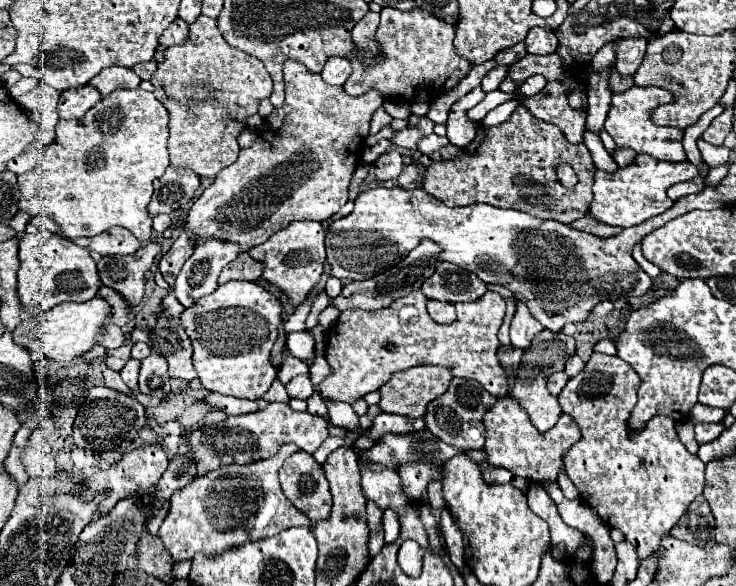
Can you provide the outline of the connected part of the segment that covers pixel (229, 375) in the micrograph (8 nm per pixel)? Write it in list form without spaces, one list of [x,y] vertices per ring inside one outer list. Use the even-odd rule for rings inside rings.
[[[234,280],[218,286],[216,292],[198,300],[194,308],[184,310],[180,324],[192,340],[194,368],[206,390],[260,400],[272,386],[278,370],[272,366],[270,350],[282,324],[282,304],[258,282]]]

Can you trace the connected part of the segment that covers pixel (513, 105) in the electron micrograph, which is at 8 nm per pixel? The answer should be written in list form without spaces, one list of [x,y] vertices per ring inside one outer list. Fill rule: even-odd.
[[[510,100],[510,102],[502,104],[502,106],[496,106],[496,108],[482,120],[482,126],[498,126],[498,124],[506,122],[506,120],[510,118],[510,114],[512,114],[518,106],[522,106],[518,100]]]

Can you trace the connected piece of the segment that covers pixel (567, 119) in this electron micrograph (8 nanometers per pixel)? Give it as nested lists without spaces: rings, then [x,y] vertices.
[[[526,54],[522,60],[518,60],[516,64],[510,66],[510,72],[506,66],[498,66],[498,68],[492,68],[484,78],[482,78],[482,90],[484,92],[490,92],[490,90],[496,90],[500,86],[500,82],[508,76],[512,80],[516,80],[516,84],[520,84],[526,76],[532,76],[532,74],[542,74],[546,76],[548,80],[548,86],[538,94],[538,96],[530,96],[530,98],[522,98],[524,106],[536,116],[536,118],[542,118],[544,122],[550,122],[550,124],[556,124],[558,128],[562,128],[566,140],[570,142],[582,142],[582,134],[584,134],[584,128],[586,128],[586,114],[584,112],[576,112],[568,106],[568,90],[574,88],[578,84],[578,80],[586,80],[588,76],[588,68],[584,68],[582,72],[580,70],[574,70],[574,68],[562,68],[562,58],[558,54],[550,54],[550,56],[532,56],[532,54]]]

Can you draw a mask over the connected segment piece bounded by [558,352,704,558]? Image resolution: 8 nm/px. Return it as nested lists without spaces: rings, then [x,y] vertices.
[[[594,352],[586,362],[584,370],[568,380],[558,396],[562,412],[570,414],[580,430],[582,440],[570,448],[566,454],[566,474],[578,488],[584,502],[596,508],[598,516],[612,528],[618,528],[626,540],[636,548],[638,558],[648,558],[658,550],[660,538],[670,532],[670,528],[680,520],[690,502],[704,490],[704,462],[692,456],[686,446],[678,440],[674,430],[674,420],[668,416],[656,416],[646,424],[638,436],[626,432],[626,420],[636,404],[636,392],[640,386],[638,374],[618,356],[606,356]]]

